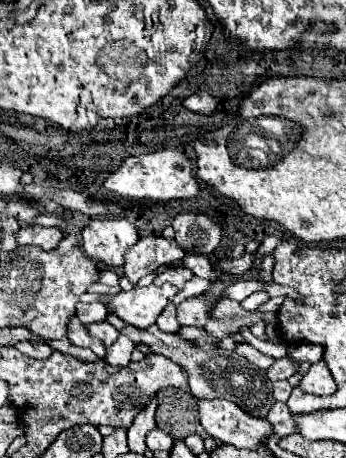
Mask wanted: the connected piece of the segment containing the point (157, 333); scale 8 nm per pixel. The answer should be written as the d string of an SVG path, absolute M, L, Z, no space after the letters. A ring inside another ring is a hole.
M112 314L108 318L108 322L112 326L118 328L120 334L128 336L132 342L146 342L150 346L152 352L156 354L164 354L166 358L174 360L186 374L188 378L188 388L190 392L198 398L198 400L214 400L214 398L230 398L234 400L246 414L256 416L256 418L266 418L268 410L272 408L272 404L276 402L272 398L272 382L268 380L266 372L256 368L254 364L250 364L246 358L238 356L234 350L222 350L222 348L212 348L212 350L204 350L194 342L186 342L182 338L178 338L176 334L166 334L162 330L158 330L156 324L148 326L148 328L134 328L130 324L126 324L124 320L120 320L116 314Z

